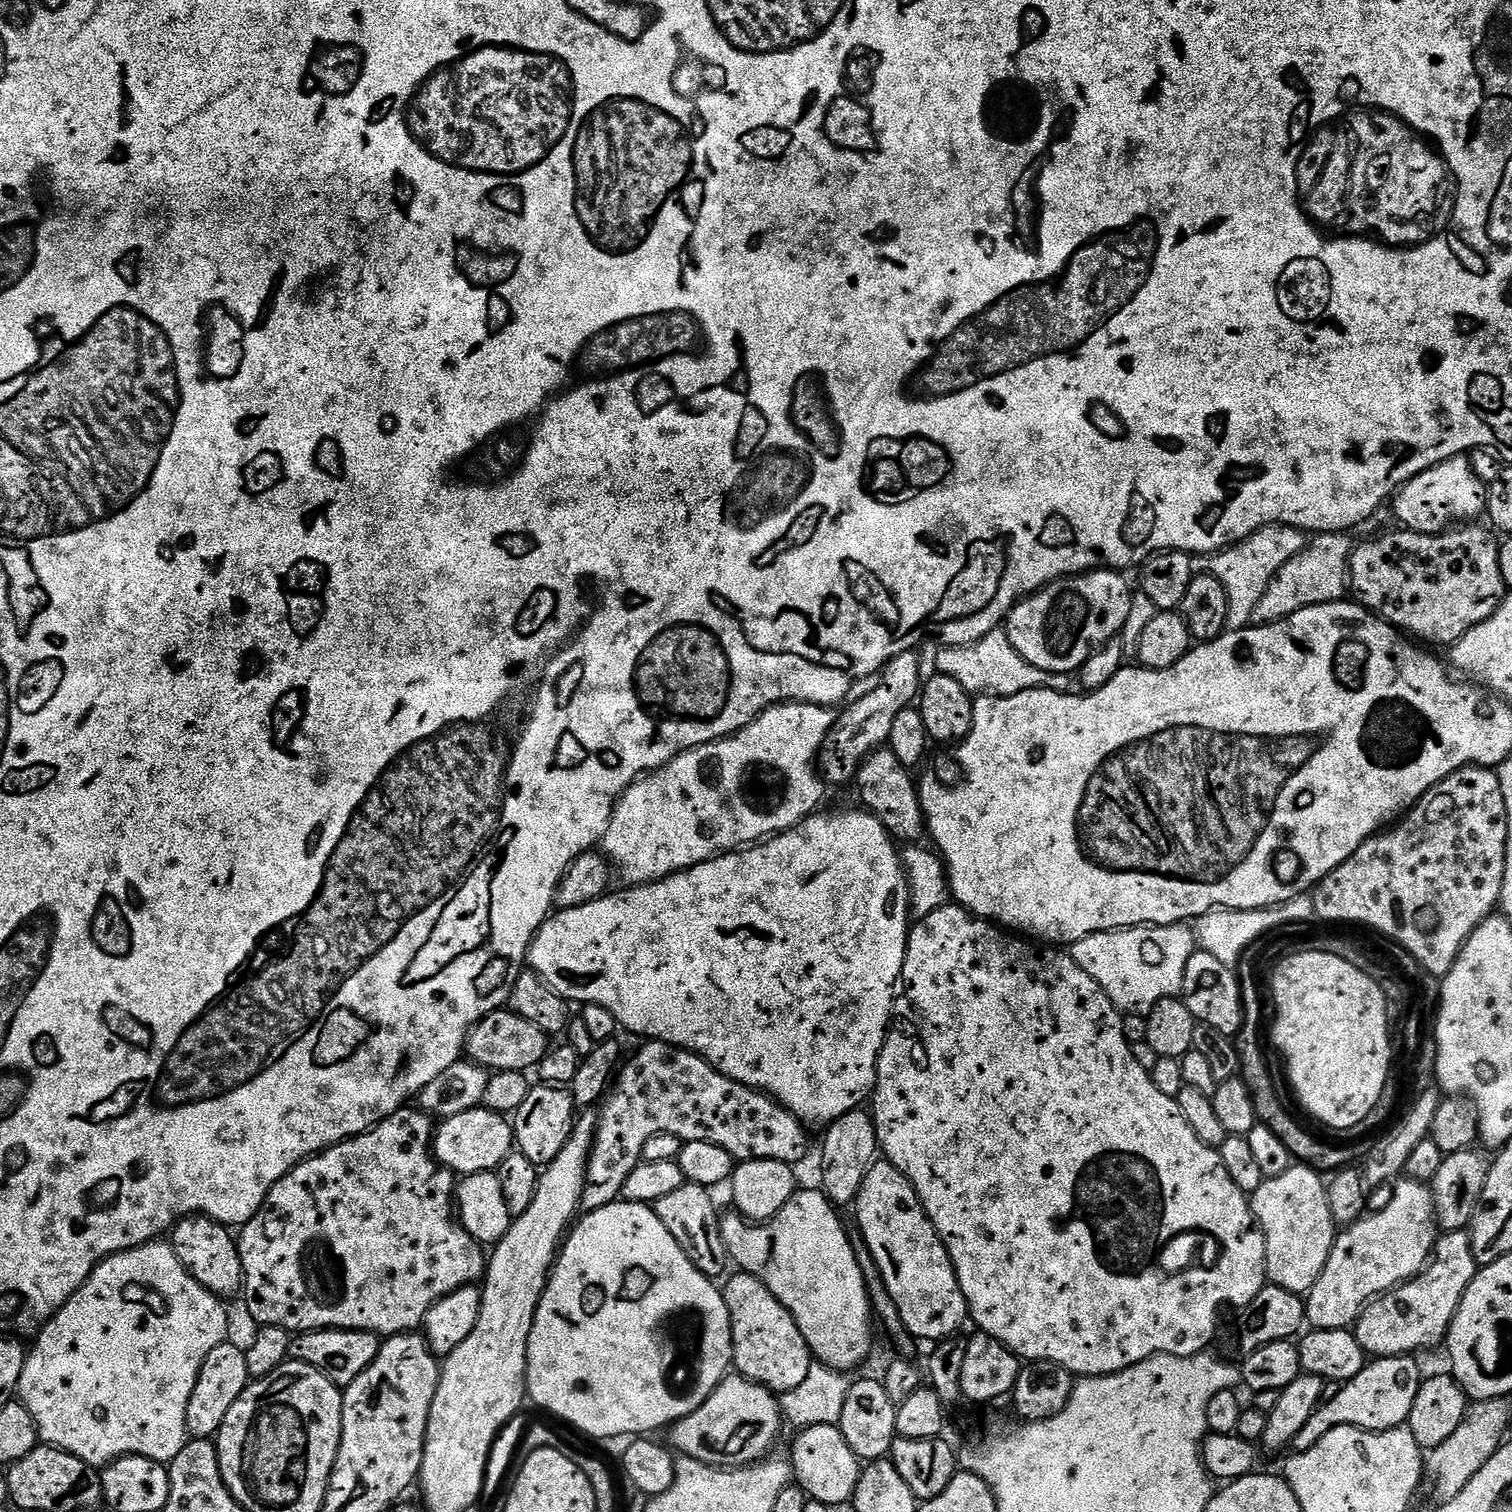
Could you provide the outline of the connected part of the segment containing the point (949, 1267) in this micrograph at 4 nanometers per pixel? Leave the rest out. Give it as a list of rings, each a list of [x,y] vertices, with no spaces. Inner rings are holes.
[[[883,1158],[877,1159],[870,1166],[862,1182],[860,1192],[856,1196],[854,1211],[854,1219],[866,1238],[868,1252],[874,1254],[874,1262],[878,1262],[878,1270],[886,1282],[886,1290],[890,1290],[890,1298],[894,1298],[902,1314],[902,1322],[912,1337],[920,1342],[939,1342],[957,1335],[964,1320],[966,1324],[969,1319],[968,1303],[962,1294],[962,1286],[956,1277],[950,1254],[940,1241],[940,1236],[930,1222],[911,1182],[891,1162]]]

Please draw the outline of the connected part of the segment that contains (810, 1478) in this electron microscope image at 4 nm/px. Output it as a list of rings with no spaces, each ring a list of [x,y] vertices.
[[[819,1424],[803,1429],[796,1440],[796,1456],[794,1455],[794,1480],[811,1499],[829,1506],[847,1505],[857,1486],[860,1485],[862,1462],[846,1446],[846,1438],[842,1438],[839,1427],[834,1424]]]

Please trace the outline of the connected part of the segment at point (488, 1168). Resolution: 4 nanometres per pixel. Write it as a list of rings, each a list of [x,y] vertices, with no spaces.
[[[481,1106],[466,1110],[466,1114],[441,1119],[434,1132],[432,1150],[444,1167],[461,1177],[479,1172],[496,1172],[500,1163],[514,1150],[509,1117]]]

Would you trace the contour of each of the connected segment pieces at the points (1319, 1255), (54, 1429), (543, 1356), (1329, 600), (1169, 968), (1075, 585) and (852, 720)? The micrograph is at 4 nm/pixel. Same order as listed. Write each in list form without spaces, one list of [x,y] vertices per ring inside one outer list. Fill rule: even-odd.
[[[1294,1166],[1286,1170],[1286,1174],[1278,1174],[1278,1178],[1266,1178],[1262,1186],[1258,1186],[1256,1192],[1251,1193],[1250,1203],[1252,1215],[1264,1234],[1264,1245],[1266,1246],[1266,1262],[1264,1270],[1267,1279],[1273,1284],[1282,1286],[1282,1290],[1306,1294],[1318,1282],[1326,1262],[1330,1258],[1330,1250],[1336,1242],[1338,1225],[1328,1201],[1328,1190],[1321,1173],[1315,1168],[1307,1166]]]
[[[149,1242],[140,1248],[118,1252],[115,1256],[101,1260],[90,1274],[88,1281],[48,1319],[47,1324],[39,1329],[36,1338],[36,1345],[30,1348],[24,1357],[18,1400],[26,1406],[26,1410],[30,1410],[36,1423],[37,1437],[47,1447],[59,1448],[61,1452],[74,1454],[82,1458],[82,1462],[93,1466],[107,1466],[123,1456],[145,1456],[167,1466],[174,1458],[178,1458],[178,1454],[182,1454],[182,1450],[189,1442],[186,1406],[190,1406],[190,1394],[194,1394],[194,1382],[198,1382],[202,1362],[206,1362],[210,1350],[226,1343],[227,1307],[221,1297],[206,1290],[184,1269],[182,1262],[178,1262],[171,1243]]]
[[[617,1202],[581,1215],[578,1223],[567,1233],[563,1241],[530,1330],[526,1392],[531,1403],[533,1400],[550,1415],[573,1424],[578,1431],[585,1432],[596,1440],[608,1440],[611,1436],[632,1438],[637,1434],[656,1434],[652,1432],[658,1431],[659,1428],[667,1429],[676,1421],[686,1418],[694,1410],[701,1408],[706,1398],[710,1398],[710,1394],[722,1383],[725,1376],[729,1375],[733,1367],[732,1330],[724,1330],[726,1326],[732,1326],[732,1318],[726,1318],[728,1311],[726,1308],[720,1308],[720,1303],[724,1300],[723,1291],[712,1284],[715,1283],[702,1275],[694,1266],[694,1262],[690,1262],[682,1246],[678,1246],[674,1234],[670,1234],[670,1230],[662,1226],[662,1218],[658,1218],[655,1207]]]
[[[1326,532],[1316,534],[1305,543],[1304,549],[1266,586],[1266,594],[1262,594],[1262,599],[1258,606],[1254,606],[1252,624],[1274,624],[1277,620],[1284,620],[1290,614],[1294,614],[1300,608],[1309,608],[1315,604],[1335,604],[1345,599],[1349,591],[1348,583],[1348,557],[1350,555],[1349,537],[1343,532]]]
[[[1187,923],[1095,932],[1070,948],[1078,966],[1082,966],[1098,986],[1102,986],[1113,1006],[1124,1014],[1146,1014],[1159,1000],[1179,997],[1184,990],[1186,962],[1190,962],[1197,951],[1195,931]]]
[[[1097,570],[1081,572],[1078,576],[1066,576],[1055,580],[1031,596],[1025,596],[1020,603],[1013,606],[1006,621],[1006,631],[1014,650],[1026,658],[1038,670],[1047,672],[1075,673],[1106,642],[1117,639],[1123,633],[1126,618],[1130,618],[1130,606],[1134,588],[1128,585],[1127,575],[1116,570]]]
[[[915,651],[898,654],[889,660],[882,669],[880,685],[870,694],[852,700],[844,713],[835,717],[830,734],[820,747],[818,771],[829,785],[851,785],[856,779],[862,762],[871,752],[885,747],[890,738],[890,729],[898,719],[902,710],[913,707],[914,701],[922,691],[922,675],[920,676],[920,660]]]

